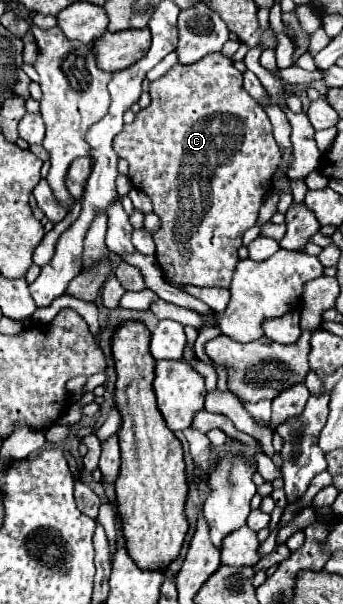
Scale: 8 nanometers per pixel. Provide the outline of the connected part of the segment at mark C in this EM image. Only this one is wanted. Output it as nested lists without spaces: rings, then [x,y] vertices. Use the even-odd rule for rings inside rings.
[[[216,52],[212,56],[204,56],[204,60],[198,60],[196,64],[176,64],[170,68],[166,76],[160,80],[154,80],[150,84],[150,96],[152,102],[148,108],[140,110],[132,124],[126,124],[124,130],[114,138],[114,150],[120,158],[124,158],[130,164],[130,182],[134,188],[146,192],[152,200],[154,214],[160,218],[160,228],[154,232],[154,244],[156,244],[156,260],[162,268],[164,280],[176,288],[182,286],[216,286],[216,288],[230,288],[230,280],[234,274],[234,268],[238,264],[238,248],[242,246],[242,234],[256,224],[258,208],[266,194],[272,190],[272,174],[276,172],[280,164],[280,148],[272,136],[272,124],[264,112],[264,108],[242,88],[242,72],[234,68],[232,58]]]

